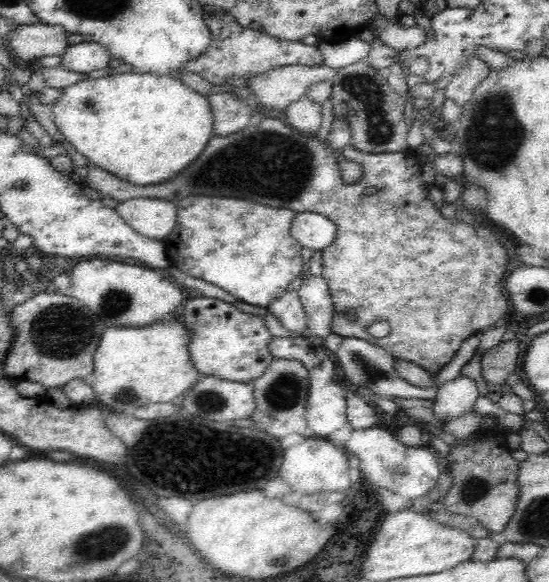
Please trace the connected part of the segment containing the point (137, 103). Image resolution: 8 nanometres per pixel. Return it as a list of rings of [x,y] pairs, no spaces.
[[[117,72],[64,87],[53,102],[53,121],[63,137],[90,163],[134,185],[165,183],[193,163],[213,137],[208,96],[195,92],[180,78],[153,73]]]

